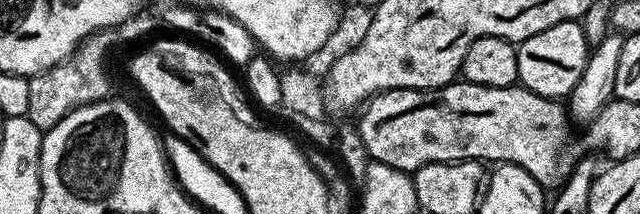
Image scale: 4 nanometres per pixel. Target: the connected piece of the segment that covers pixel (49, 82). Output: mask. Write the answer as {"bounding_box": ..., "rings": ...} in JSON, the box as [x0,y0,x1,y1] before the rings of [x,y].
{"bounding_box":[27,16,145,132],"rings":[[[134,16],[128,19],[122,26],[113,27],[112,31],[100,30],[98,34],[93,34],[85,39],[70,58],[60,62],[57,66],[52,66],[42,74],[34,74],[29,78],[31,93],[27,117],[35,128],[42,132],[55,128],[63,116],[67,116],[75,108],[95,104],[110,97],[109,74],[105,71],[105,57],[109,54],[109,49],[116,44],[117,38],[141,38],[145,34],[145,22],[141,16]]]}

